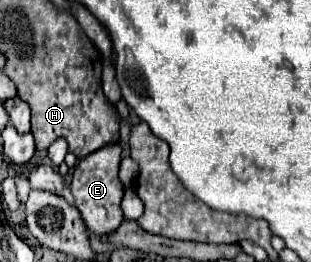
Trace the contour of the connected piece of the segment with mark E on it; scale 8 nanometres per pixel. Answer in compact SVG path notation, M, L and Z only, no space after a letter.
M107 144L107 146L99 148L97 152L81 158L73 172L71 192L75 196L75 206L79 208L89 232L93 232L97 236L113 232L123 222L123 212L119 208L121 198L123 198L123 186L117 176L119 162L121 162L121 146Z

